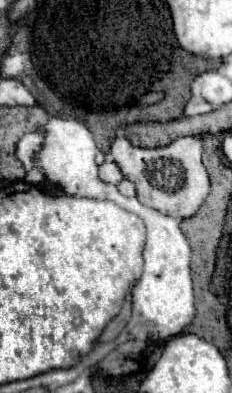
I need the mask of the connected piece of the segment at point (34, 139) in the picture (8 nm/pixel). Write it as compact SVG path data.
M38 132L24 134L24 138L20 138L18 148L16 148L16 156L24 156L24 168L26 170L32 170L34 168L32 156L34 156L34 150L38 150L40 144L42 144L42 136Z

